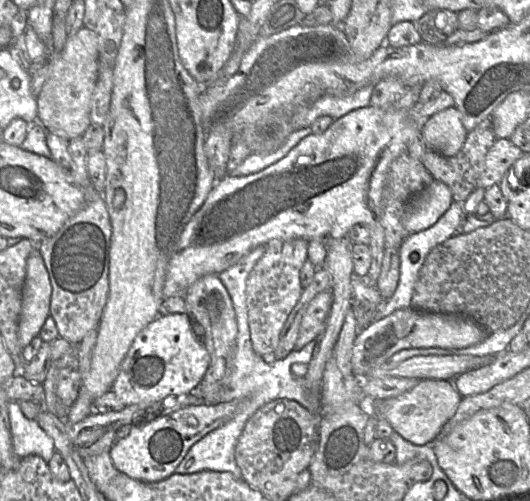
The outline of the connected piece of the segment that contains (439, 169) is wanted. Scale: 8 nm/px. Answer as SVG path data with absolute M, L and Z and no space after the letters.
M487 118L467 133L464 145L456 155L445 157L432 149L426 148L421 162L434 180L445 183L451 189L454 201L463 203L476 188L476 182L484 170L486 154L495 140L491 119Z

